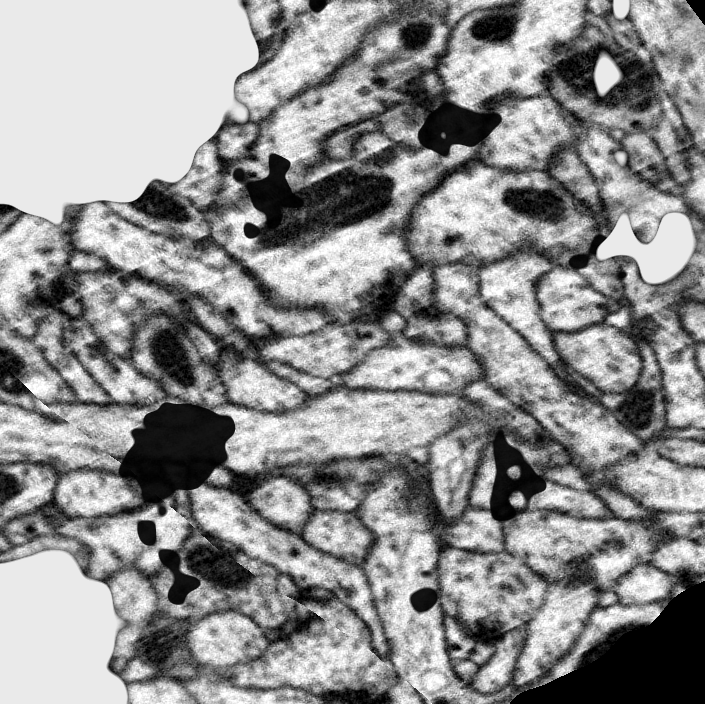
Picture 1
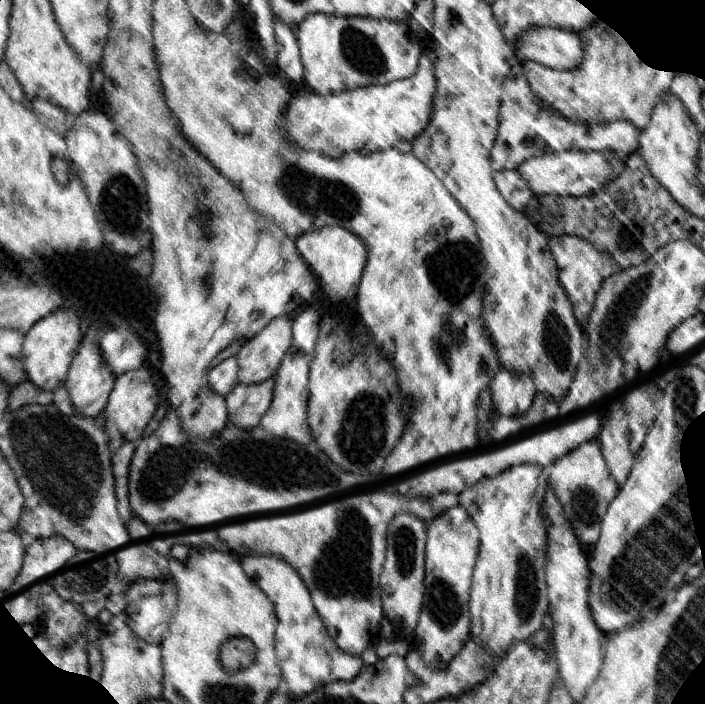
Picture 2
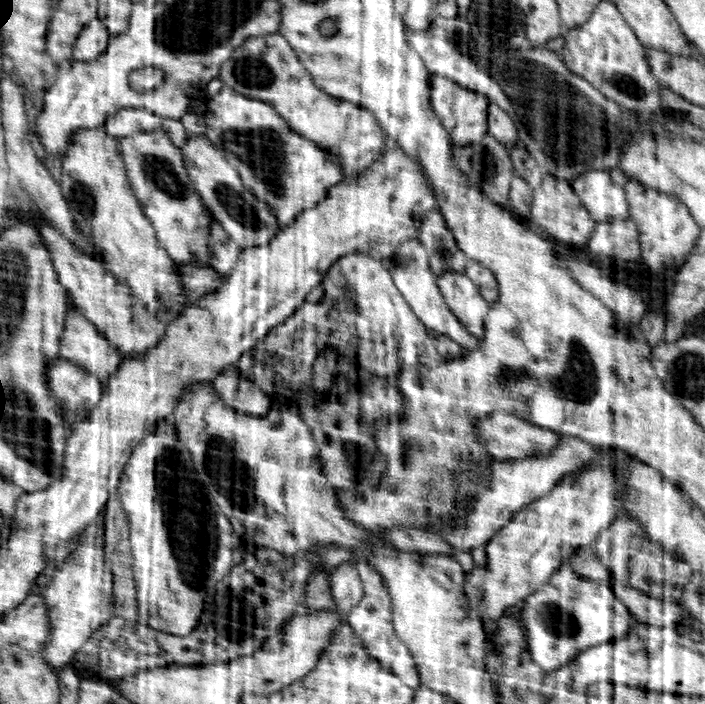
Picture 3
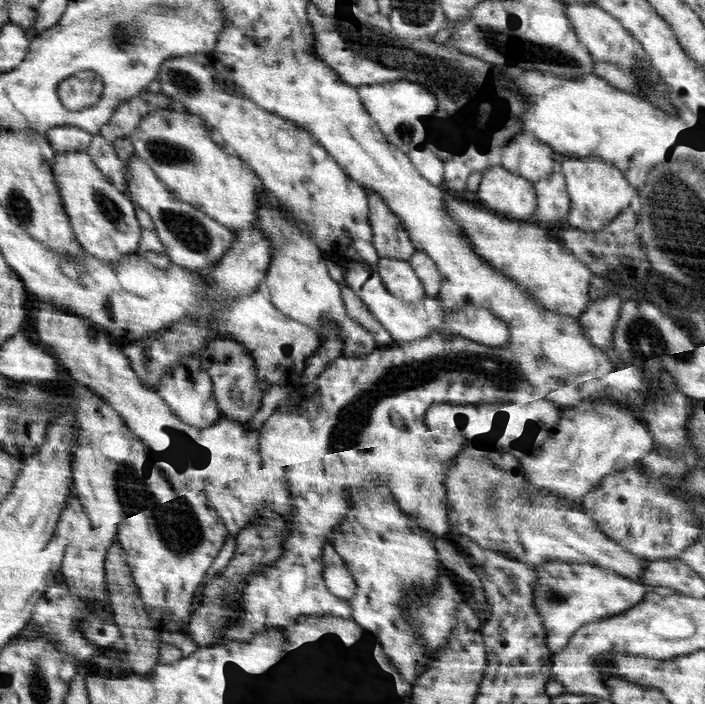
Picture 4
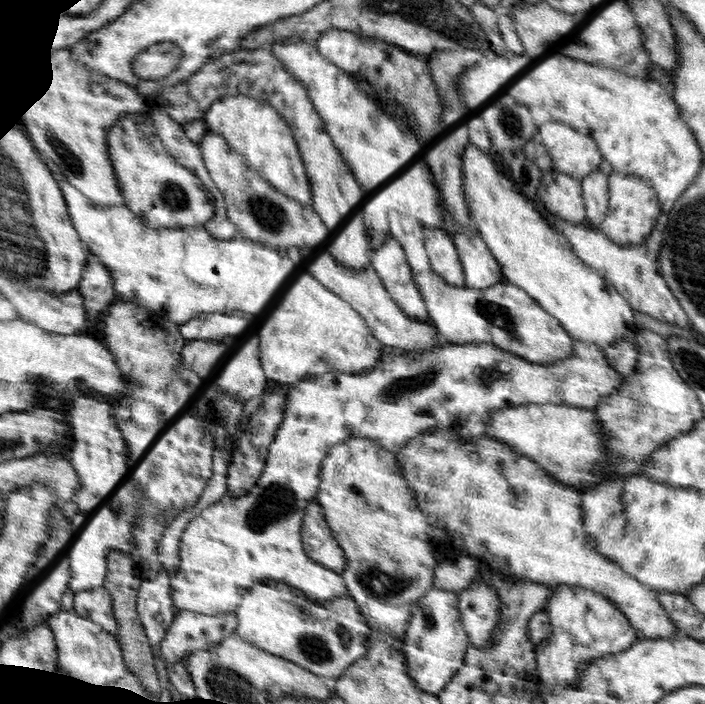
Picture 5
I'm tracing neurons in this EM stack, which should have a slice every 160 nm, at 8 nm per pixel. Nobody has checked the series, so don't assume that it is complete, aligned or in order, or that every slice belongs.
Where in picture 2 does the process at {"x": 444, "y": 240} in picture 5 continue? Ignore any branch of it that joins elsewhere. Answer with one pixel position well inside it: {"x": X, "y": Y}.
{"x": 259, "y": 355}

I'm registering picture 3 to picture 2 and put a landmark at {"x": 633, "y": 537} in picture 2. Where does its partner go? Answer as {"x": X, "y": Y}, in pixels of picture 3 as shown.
{"x": 30, "y": 329}

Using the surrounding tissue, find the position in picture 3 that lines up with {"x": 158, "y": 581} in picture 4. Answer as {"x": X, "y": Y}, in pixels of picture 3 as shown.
{"x": 166, "y": 581}

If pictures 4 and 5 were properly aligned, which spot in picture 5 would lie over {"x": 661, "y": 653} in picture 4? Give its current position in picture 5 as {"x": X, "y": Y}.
{"x": 640, "y": 686}

